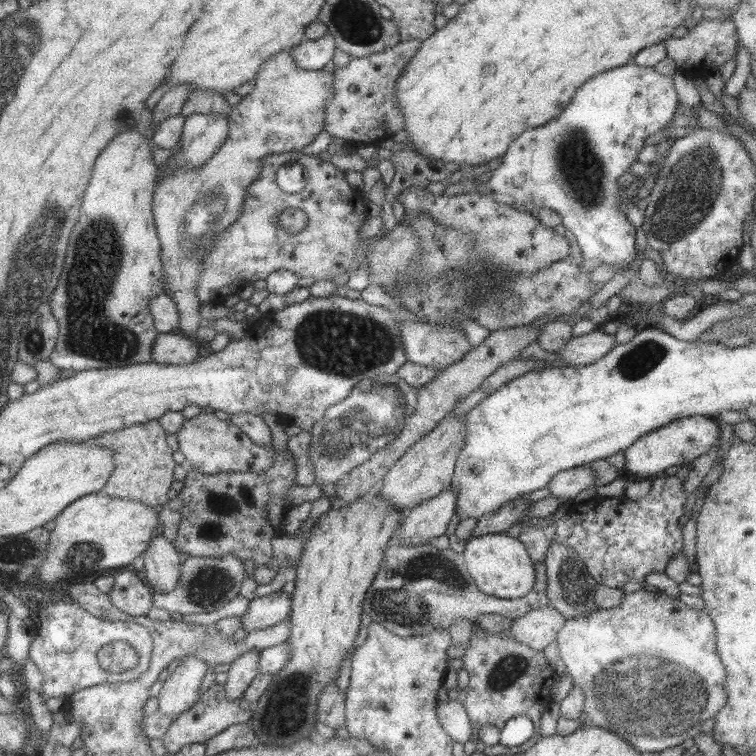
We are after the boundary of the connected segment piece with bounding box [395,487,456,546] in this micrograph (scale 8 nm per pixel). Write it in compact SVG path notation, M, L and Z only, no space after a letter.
M451 487L414 505L406 520L401 522L402 531L395 543L402 546L428 544L432 538L445 534L455 510L456 493Z

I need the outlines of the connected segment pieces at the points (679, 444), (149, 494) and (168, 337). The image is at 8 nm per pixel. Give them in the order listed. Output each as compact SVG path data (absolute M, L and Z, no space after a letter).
M694 415L672 421L636 440L625 451L625 468L641 479L652 476L652 474L656 476L670 466L686 467L694 463L696 459L700 459L700 456L710 453L710 449L719 442L720 435L718 422L706 418L704 415Z
M158 419L142 424L132 424L126 428L104 432L92 438L92 443L108 448L114 456L115 470L110 475L103 490L111 497L137 500L149 507L167 504L168 490L174 482L173 451L166 443L167 432Z
M179 332L158 333L151 357L154 362L162 364L190 364L200 357L200 345L195 337Z

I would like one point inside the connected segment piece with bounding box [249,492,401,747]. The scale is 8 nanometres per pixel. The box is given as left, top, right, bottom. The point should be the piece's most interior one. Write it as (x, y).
(343, 553)

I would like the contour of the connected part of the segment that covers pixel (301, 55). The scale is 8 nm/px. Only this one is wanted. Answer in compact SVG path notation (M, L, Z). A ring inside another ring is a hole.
M329 32L316 40L304 40L293 50L294 60L306 70L320 70L334 58L337 44Z

